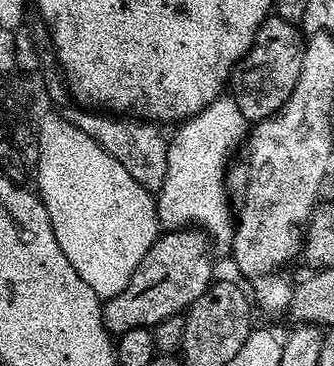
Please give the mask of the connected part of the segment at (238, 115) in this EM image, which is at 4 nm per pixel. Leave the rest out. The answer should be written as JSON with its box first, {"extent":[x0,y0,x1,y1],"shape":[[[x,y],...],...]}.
{"extent":[156,96,248,247],"shape":[[[219,96],[175,130],[168,142],[168,176],[164,176],[164,184],[156,194],[159,227],[163,231],[180,230],[193,224],[205,231],[215,247],[229,247],[234,241],[236,218],[228,197],[228,167],[232,162],[230,153],[243,145],[248,134],[244,112],[240,112],[233,96]]]}

